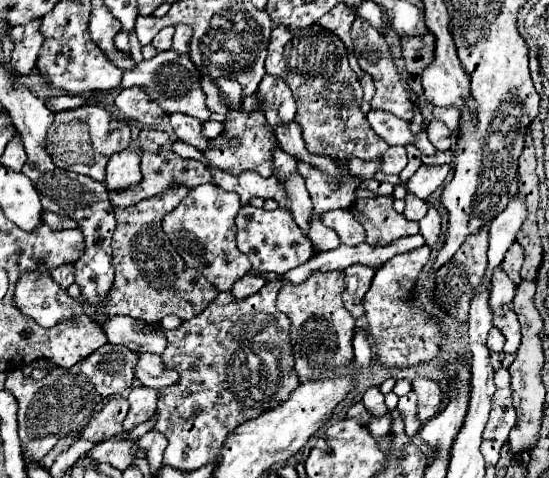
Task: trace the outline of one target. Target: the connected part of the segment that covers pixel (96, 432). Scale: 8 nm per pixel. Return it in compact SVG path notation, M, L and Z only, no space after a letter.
M112 397L102 411L98 411L86 427L82 427L80 437L90 443L102 443L106 439L112 439L114 435L122 433L122 423L128 413L128 401L124 397Z

